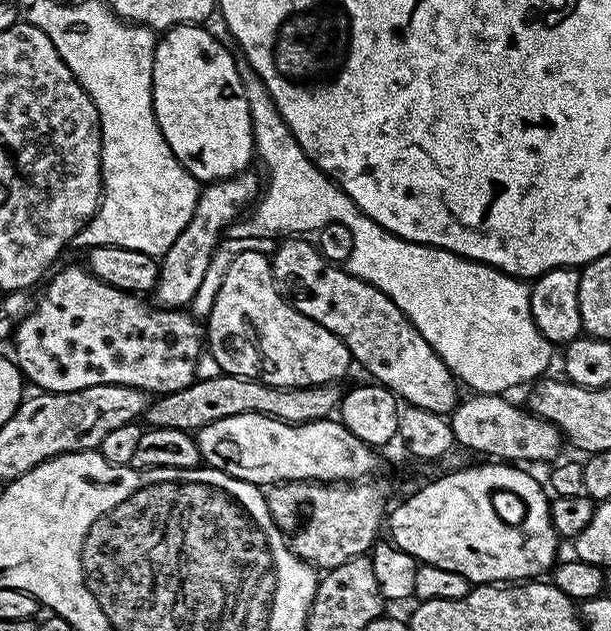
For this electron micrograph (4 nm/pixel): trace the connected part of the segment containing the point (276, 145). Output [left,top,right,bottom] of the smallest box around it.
[227,56,554,396]

